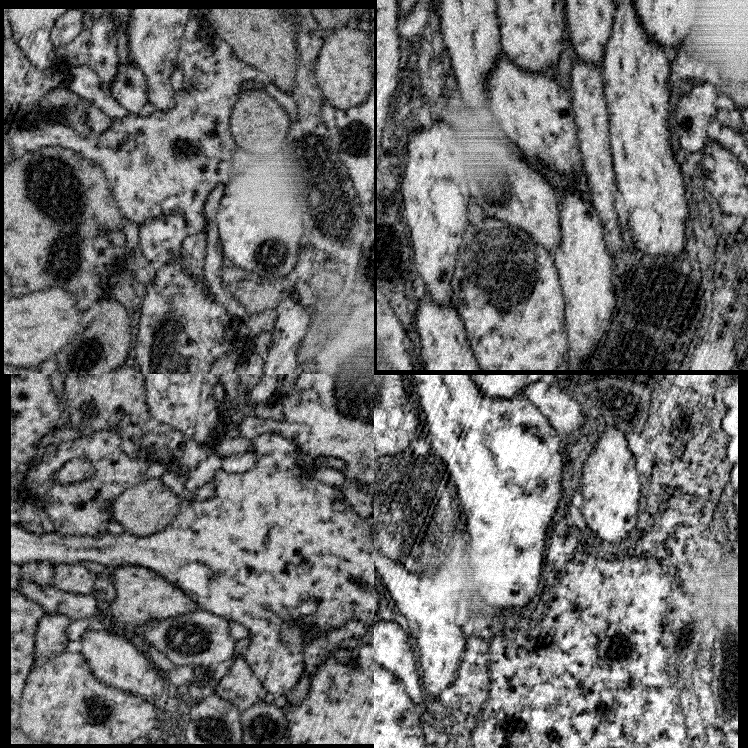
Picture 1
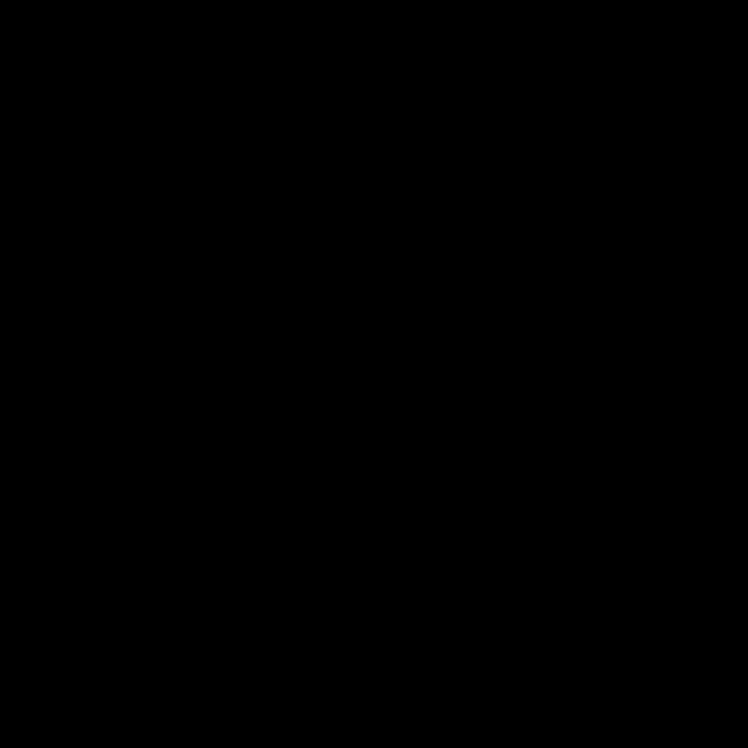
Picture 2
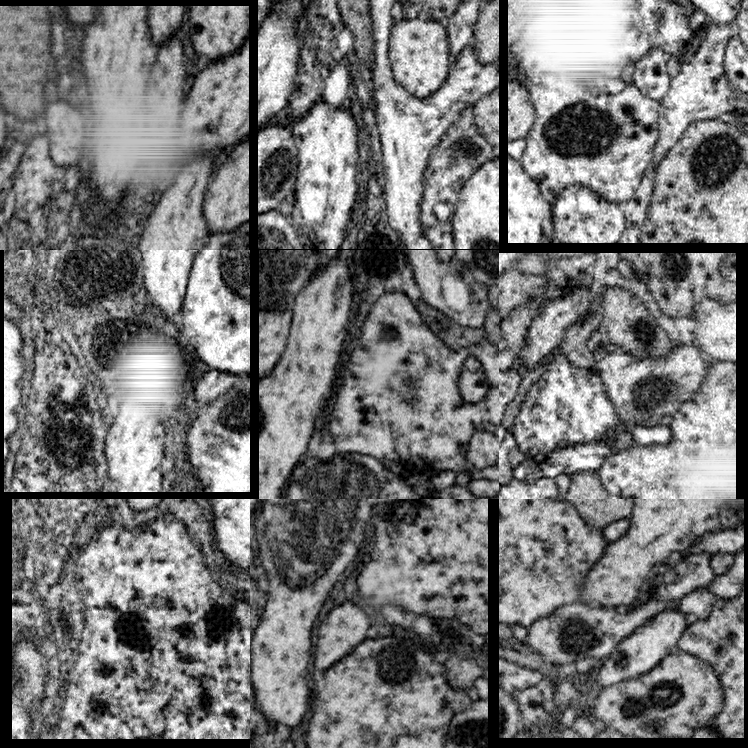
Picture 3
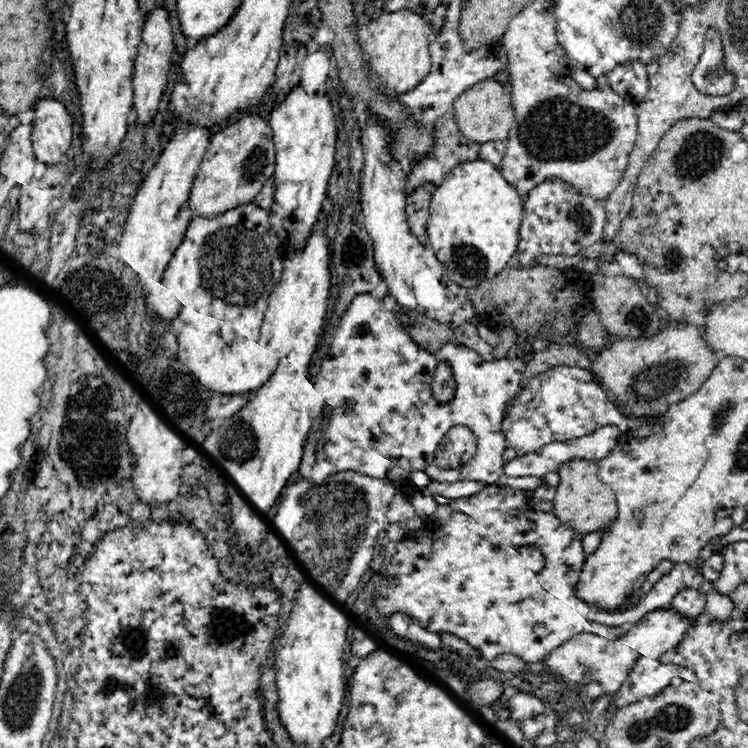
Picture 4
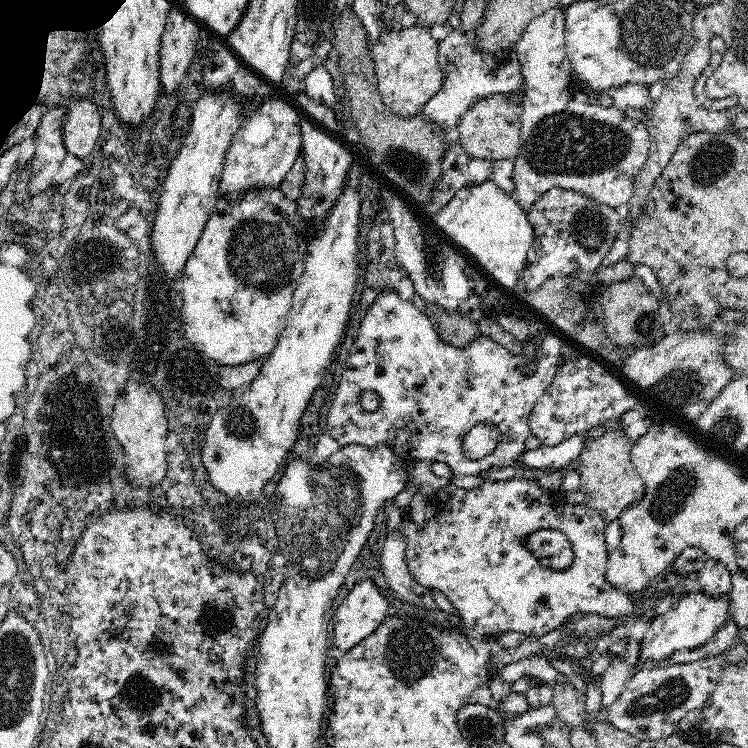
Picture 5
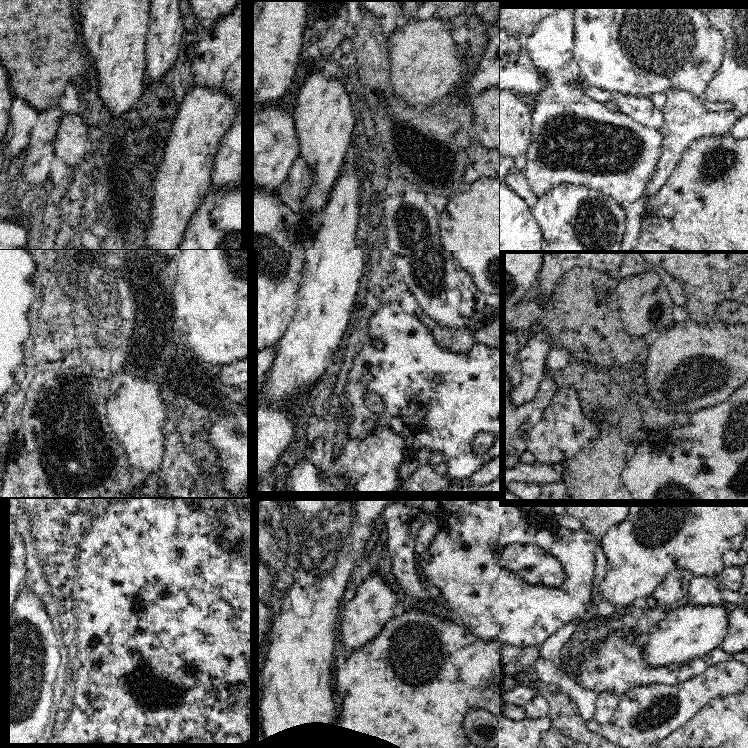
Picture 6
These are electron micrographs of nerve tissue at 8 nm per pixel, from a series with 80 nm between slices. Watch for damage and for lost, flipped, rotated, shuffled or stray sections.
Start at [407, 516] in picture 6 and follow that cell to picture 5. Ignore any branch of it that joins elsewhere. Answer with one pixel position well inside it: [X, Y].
[393, 560]

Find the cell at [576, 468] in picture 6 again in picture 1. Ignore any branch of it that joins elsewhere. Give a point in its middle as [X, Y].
[141, 510]

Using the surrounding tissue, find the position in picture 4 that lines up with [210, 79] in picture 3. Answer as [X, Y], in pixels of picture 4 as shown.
[195, 69]

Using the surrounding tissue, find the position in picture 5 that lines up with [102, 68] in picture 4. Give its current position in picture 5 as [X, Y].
[127, 60]

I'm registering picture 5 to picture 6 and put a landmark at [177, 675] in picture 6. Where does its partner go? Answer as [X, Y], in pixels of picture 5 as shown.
[168, 679]

